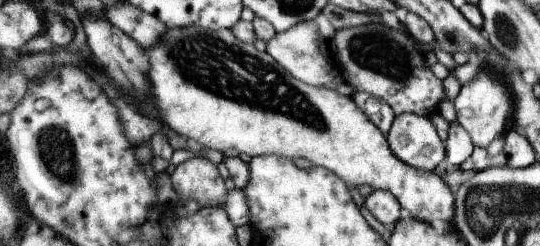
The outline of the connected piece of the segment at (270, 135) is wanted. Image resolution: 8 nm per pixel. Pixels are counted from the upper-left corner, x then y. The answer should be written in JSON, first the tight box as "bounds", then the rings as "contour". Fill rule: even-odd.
{"bounds":[146,27,457,228],"contour":[[[203,27],[183,28],[183,29],[171,29],[165,33],[165,37],[146,49],[147,55],[149,55],[149,61],[151,61],[151,71],[149,71],[149,79],[151,79],[151,101],[153,105],[159,109],[159,117],[163,123],[165,123],[170,129],[174,130],[181,137],[187,141],[193,143],[199,147],[207,147],[208,149],[215,149],[220,151],[221,154],[225,151],[237,150],[240,153],[246,153],[251,156],[252,159],[261,157],[261,155],[280,155],[287,156],[291,159],[303,158],[308,159],[317,167],[324,167],[335,173],[339,179],[354,189],[357,189],[358,185],[369,185],[375,190],[387,190],[393,193],[399,200],[399,203],[403,206],[403,209],[409,211],[411,216],[419,221],[424,221],[431,225],[433,221],[444,221],[448,223],[452,228],[455,228],[455,217],[457,217],[457,205],[456,194],[450,188],[449,182],[442,177],[439,177],[437,173],[426,172],[418,170],[413,166],[401,161],[400,157],[397,157],[396,153],[393,153],[392,146],[389,145],[388,136],[381,133],[381,129],[357,107],[357,103],[352,96],[344,96],[341,93],[325,88],[315,87],[315,85],[309,85],[300,79],[297,79],[292,73],[289,73],[288,69],[285,69],[284,65],[276,60],[269,52],[261,52],[261,49],[257,49],[257,45],[251,43],[245,43],[245,41],[239,41],[232,30],[220,29],[217,31],[207,31]]]}

